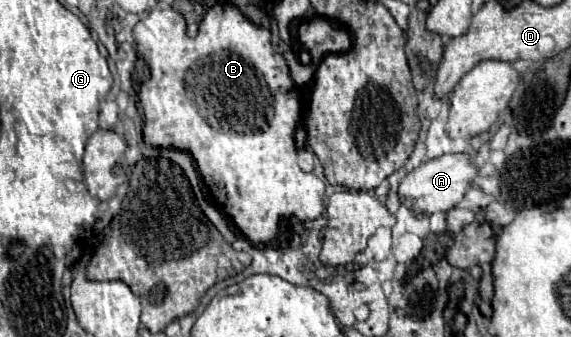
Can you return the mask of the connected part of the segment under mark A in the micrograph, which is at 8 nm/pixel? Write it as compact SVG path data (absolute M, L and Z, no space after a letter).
M453 153L453 155L443 155L437 159L431 159L423 165L419 165L415 171L411 171L399 185L399 195L401 197L411 197L415 199L413 211L417 215L431 215L435 211L449 211L455 207L465 191L471 187L477 171L473 167L473 161L463 155L463 153Z

